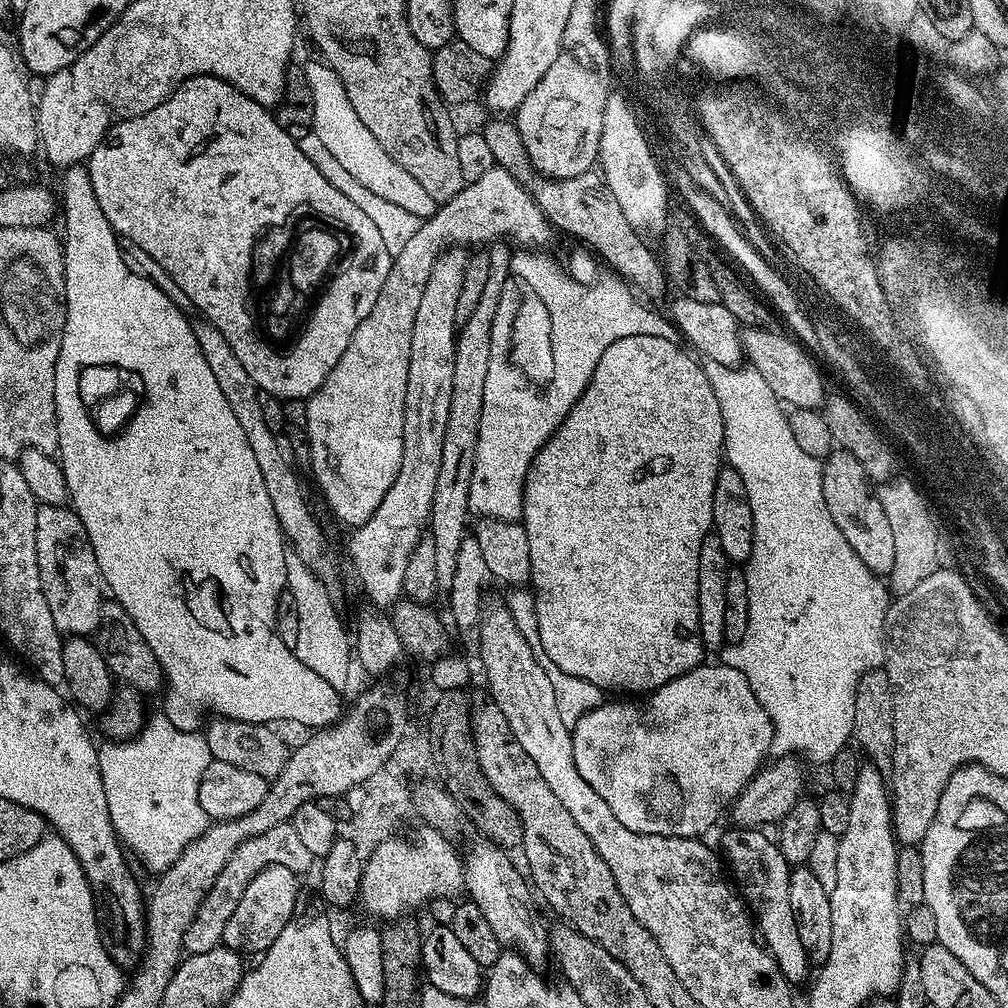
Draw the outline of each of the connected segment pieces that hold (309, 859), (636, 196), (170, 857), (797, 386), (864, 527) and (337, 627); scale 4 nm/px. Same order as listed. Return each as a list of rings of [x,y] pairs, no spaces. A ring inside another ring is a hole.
[[[290,822],[273,826],[272,829],[242,842],[238,850],[234,850],[230,862],[222,866],[222,874],[218,874],[214,886],[210,886],[206,898],[196,911],[194,922],[190,922],[190,926],[185,930],[185,953],[206,954],[206,950],[221,947],[226,922],[230,922],[230,914],[234,914],[234,906],[238,906],[238,898],[242,898],[242,890],[246,890],[254,874],[258,874],[271,864],[281,864],[286,866],[286,870],[303,874],[312,863],[314,864],[314,857],[306,850],[304,843],[301,843],[299,834]]]
[[[620,100],[606,102],[600,138],[599,161],[611,162],[608,169],[602,172],[603,181],[608,187],[609,194],[618,200],[626,220],[632,220],[632,216],[670,216],[670,185],[661,181],[654,158],[649,152],[645,152],[644,142],[636,131],[628,109],[624,108]]]
[[[156,714],[145,719],[144,727],[132,739],[104,742],[104,745],[101,743],[98,751],[102,786],[106,790],[106,806],[110,806],[110,818],[121,845],[131,855],[133,852],[153,874],[174,866],[178,854],[182,854],[182,850],[186,850],[186,846],[190,846],[194,838],[203,834],[210,823],[198,800],[203,771],[213,762],[210,746],[206,746],[206,738],[199,731],[178,730],[178,726],[170,722],[170,718]]]
[[[744,328],[742,332],[742,356],[745,361],[766,381],[766,386],[785,405],[795,408],[819,409],[826,399],[824,380],[816,369],[816,364],[803,344],[791,335],[783,336],[767,328]]]
[[[836,450],[823,461],[822,494],[826,498],[826,510],[834,518],[834,526],[842,530],[846,542],[862,558],[862,562],[876,574],[885,568],[894,566],[894,534],[890,522],[882,511],[882,502],[878,502],[876,488],[869,480],[866,471],[853,454]]]
[[[289,554],[286,558],[284,571],[286,591],[294,598],[298,605],[298,636],[300,638],[300,652],[296,655],[318,678],[326,678],[330,686],[344,690],[348,684],[348,675],[354,668],[354,648],[350,643],[350,636],[344,633],[344,626],[340,616],[332,605],[329,585],[320,581],[310,569],[303,564],[301,558]]]

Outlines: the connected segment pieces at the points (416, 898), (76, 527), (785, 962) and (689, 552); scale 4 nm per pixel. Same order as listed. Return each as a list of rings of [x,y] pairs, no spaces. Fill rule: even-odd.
[[[421,827],[421,832],[413,840],[403,840],[402,837],[393,835],[383,840],[370,854],[368,860],[363,861],[364,873],[360,879],[359,907],[364,907],[372,916],[377,916],[383,922],[395,922],[412,914],[415,908],[436,900],[439,896],[461,895],[464,889],[464,863],[461,853],[456,853],[456,848],[451,844],[449,837],[443,832],[431,827]]]
[[[41,504],[36,510],[36,575],[50,606],[56,631],[69,636],[91,637],[100,625],[96,604],[102,600],[102,581],[96,555],[88,542],[84,523],[71,507]]]
[[[732,826],[729,829],[729,832],[720,840],[721,846],[724,847],[722,856],[739,895],[754,917],[759,939],[765,949],[771,952],[776,965],[780,967],[781,974],[788,981],[796,982],[804,979],[807,981],[810,961],[806,954],[806,946],[802,946],[802,938],[798,938],[794,910],[790,910],[790,890],[788,889],[790,866],[784,855],[780,853],[779,843],[773,837],[771,840],[767,836],[769,833],[759,828]]]
[[[634,334],[630,338],[622,338],[602,353],[598,358],[598,366],[594,366],[594,374],[586,386],[586,390],[574,402],[570,414],[566,414],[564,421],[558,426],[558,430],[538,450],[534,462],[530,466],[528,476],[524,480],[524,514],[522,523],[526,530],[526,538],[530,538],[530,570],[532,578],[530,591],[536,598],[536,621],[538,622],[538,638],[542,642],[542,650],[558,666],[558,670],[566,670],[566,674],[574,674],[574,678],[586,678],[586,682],[594,682],[594,686],[604,689],[605,693],[620,692],[616,694],[647,694],[655,688],[661,688],[674,678],[686,674],[690,669],[697,668],[705,659],[706,649],[700,637],[700,615],[698,614],[698,554],[702,550],[702,542],[712,532],[712,507],[714,506],[714,482],[718,478],[724,456],[724,423],[722,422],[722,406],[718,406],[718,397],[714,394],[714,386],[710,386],[710,378],[706,378],[701,361],[691,351],[682,349],[676,345],[675,339],[667,340],[654,334]]]

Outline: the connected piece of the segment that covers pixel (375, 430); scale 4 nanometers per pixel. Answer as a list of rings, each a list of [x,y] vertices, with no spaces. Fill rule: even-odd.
[[[495,166],[487,170],[476,182],[465,183],[460,193],[454,195],[454,198],[443,201],[439,205],[440,208],[432,217],[421,219],[417,233],[414,238],[410,238],[410,242],[406,242],[406,246],[402,246],[400,252],[395,253],[390,266],[390,274],[386,274],[386,282],[382,286],[382,290],[378,294],[378,302],[374,302],[374,310],[370,310],[370,314],[361,322],[354,330],[354,334],[350,338],[350,346],[346,346],[346,354],[342,354],[342,358],[338,358],[338,366],[334,366],[334,370],[330,370],[330,374],[326,378],[326,382],[322,382],[322,386],[314,395],[307,397],[306,405],[308,409],[304,412],[304,424],[308,427],[308,444],[312,447],[312,472],[316,475],[316,484],[320,487],[320,492],[324,495],[324,500],[328,503],[328,508],[347,526],[359,526],[365,524],[370,518],[370,514],[374,514],[374,510],[378,510],[378,502],[382,502],[382,498],[386,498],[386,490],[390,490],[390,486],[394,486],[394,478],[398,478],[398,466],[402,466],[402,414],[404,413],[404,403],[406,402],[406,374],[410,374],[410,333],[414,331],[414,318],[418,314],[418,306],[422,299],[422,293],[426,291],[426,282],[430,279],[430,270],[434,270],[434,262],[440,257],[441,252],[453,246],[469,246],[468,244],[476,244],[472,246],[488,246],[493,242],[500,242],[505,239],[504,235],[508,235],[507,239],[516,246],[548,246],[554,235],[554,227],[544,216],[542,210],[535,204],[534,198],[523,189],[522,185],[514,180],[506,172],[506,170]]]

